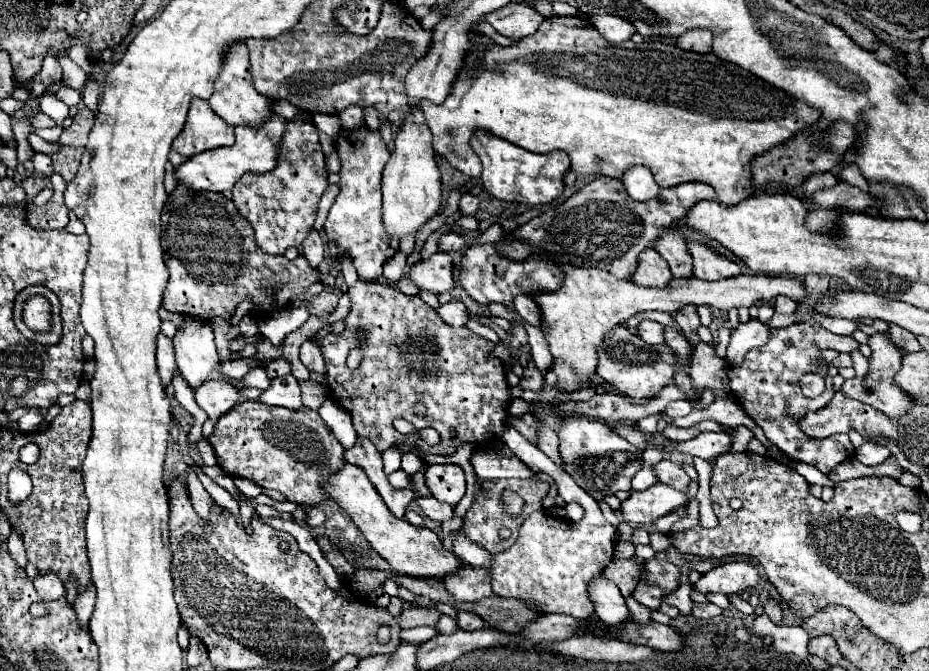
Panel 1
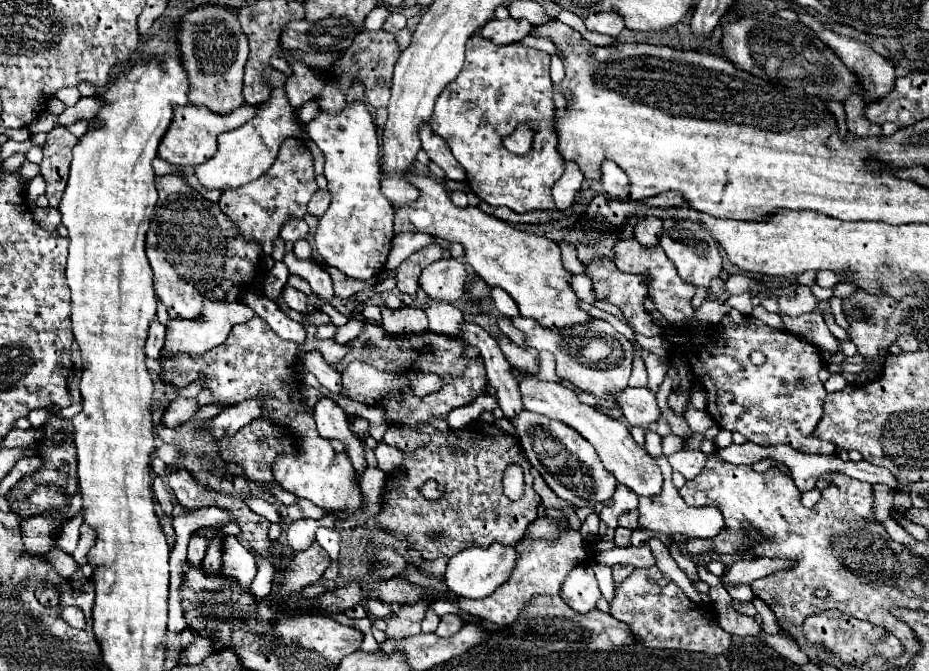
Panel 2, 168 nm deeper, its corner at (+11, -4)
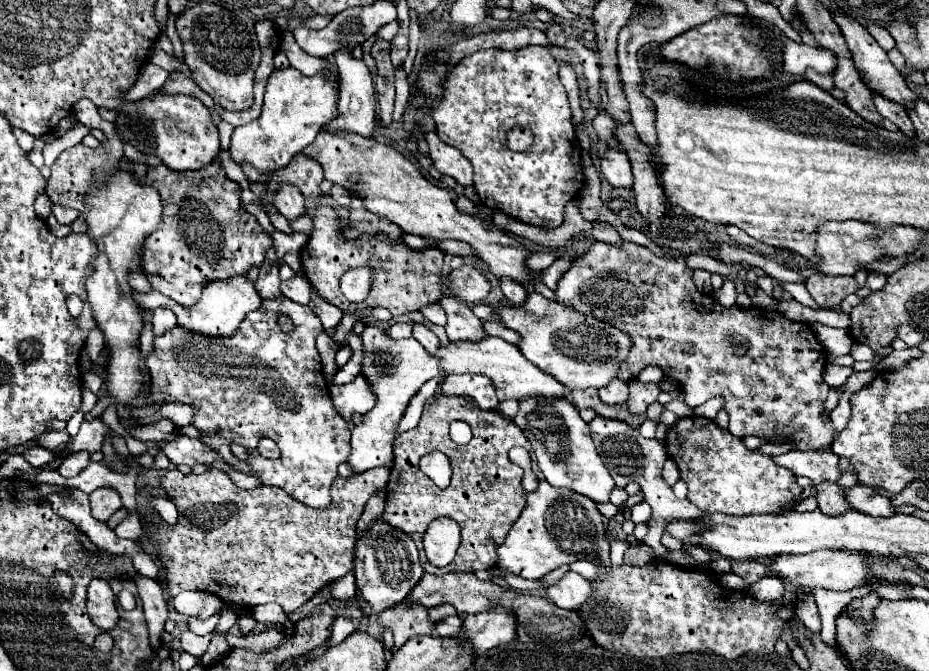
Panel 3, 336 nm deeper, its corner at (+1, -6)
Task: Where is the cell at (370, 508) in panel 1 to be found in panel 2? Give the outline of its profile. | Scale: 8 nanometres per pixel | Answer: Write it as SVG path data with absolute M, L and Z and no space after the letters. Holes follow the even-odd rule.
M254 316L250 322L234 326L226 344L220 344L202 356L174 354L174 358L166 358L160 354L160 360L162 374L158 374L158 378L164 384L182 388L204 378L202 386L212 392L216 404L220 406L236 406L238 402L256 398L260 394L272 398L266 402L266 406L262 406L262 420L270 420L288 430L294 436L298 450L298 454L280 454L274 460L272 470L276 484L332 514L346 512L350 516L360 510L362 492L356 482L354 468L350 466L350 458L346 458L344 452L336 452L330 446L330 440L318 434L312 410L304 406L306 402L300 392L302 380L296 374L296 368L300 366L296 342L278 338L270 326L262 322L262 318Z

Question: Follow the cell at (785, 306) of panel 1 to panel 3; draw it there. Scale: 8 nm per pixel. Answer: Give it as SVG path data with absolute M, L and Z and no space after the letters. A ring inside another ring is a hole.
M812 274L806 280L806 288L814 302L820 308L834 308L842 302L844 296L854 294L858 284L854 276L828 276L828 274Z

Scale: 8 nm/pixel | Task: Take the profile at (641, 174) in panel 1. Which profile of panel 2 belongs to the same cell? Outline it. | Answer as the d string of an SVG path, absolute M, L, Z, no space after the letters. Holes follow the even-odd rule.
M610 160L602 162L600 170L602 170L600 182L604 186L604 192L608 196L612 196L612 198L622 198L622 200L628 198L628 194L630 194L630 180L628 180L626 172L618 164L614 164Z

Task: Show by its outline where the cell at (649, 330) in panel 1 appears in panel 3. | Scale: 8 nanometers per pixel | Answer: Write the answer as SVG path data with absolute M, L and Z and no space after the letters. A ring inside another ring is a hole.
M596 242L586 254L578 256L556 288L558 302L578 312L592 314L632 336L628 360L620 366L620 380L634 380L648 364L660 366L664 376L674 378L684 394L684 402L696 408L710 398L724 398L724 410L730 416L728 430L742 436L758 436L772 444L790 442L794 450L810 452L830 448L834 424L826 414L824 400L828 384L824 382L826 350L816 340L814 330L802 322L790 322L776 310L756 306L730 308L720 306L712 296L700 294L692 282L692 270L682 258L658 258L648 248L624 242L622 248Z

